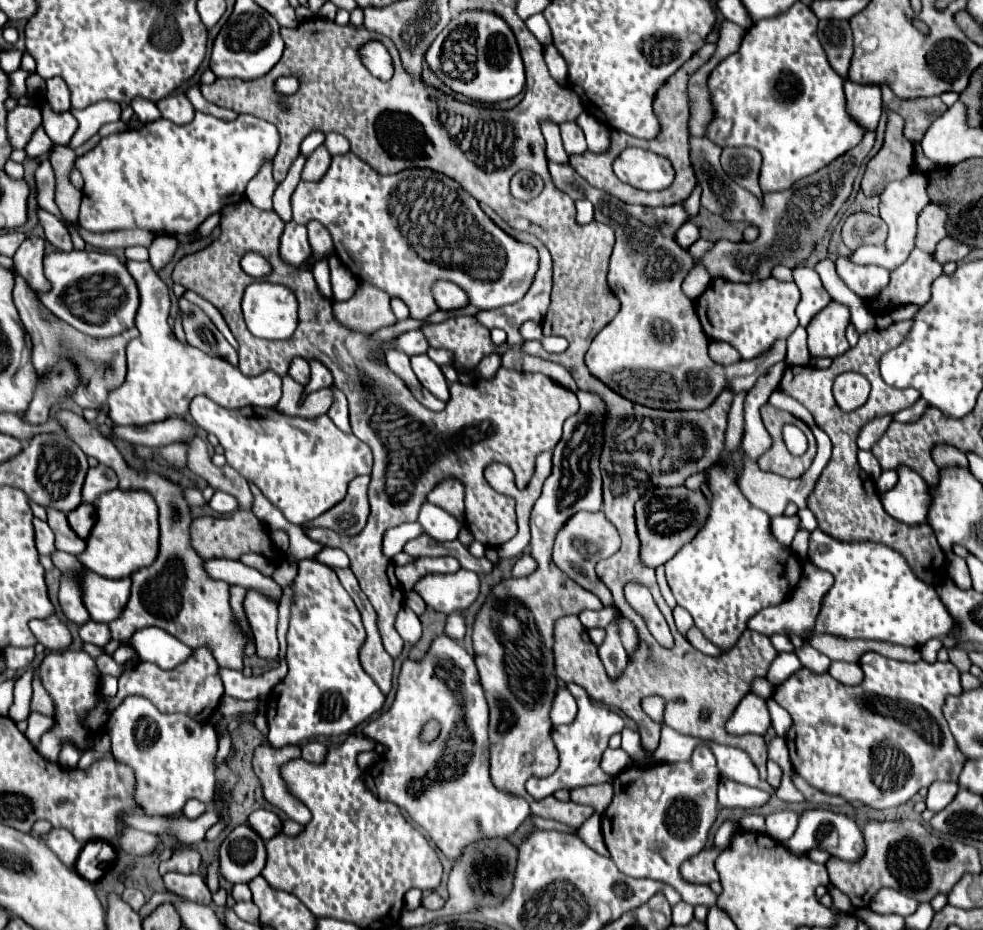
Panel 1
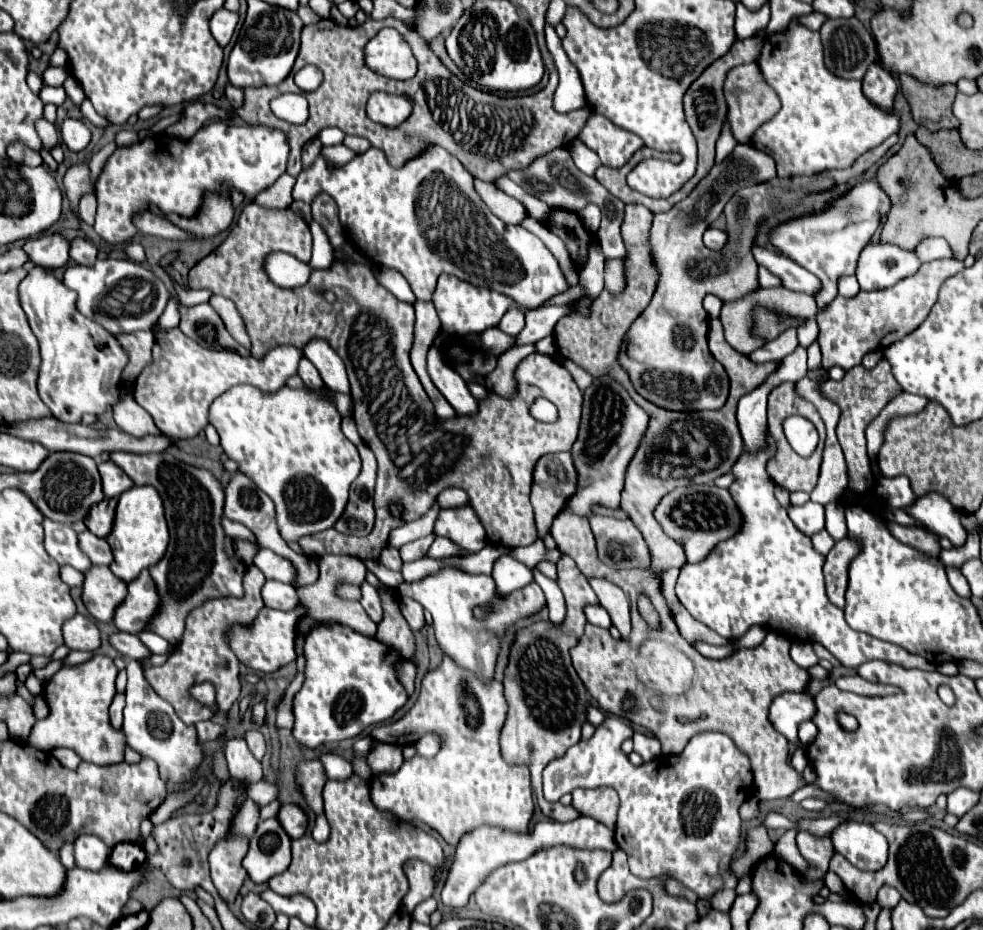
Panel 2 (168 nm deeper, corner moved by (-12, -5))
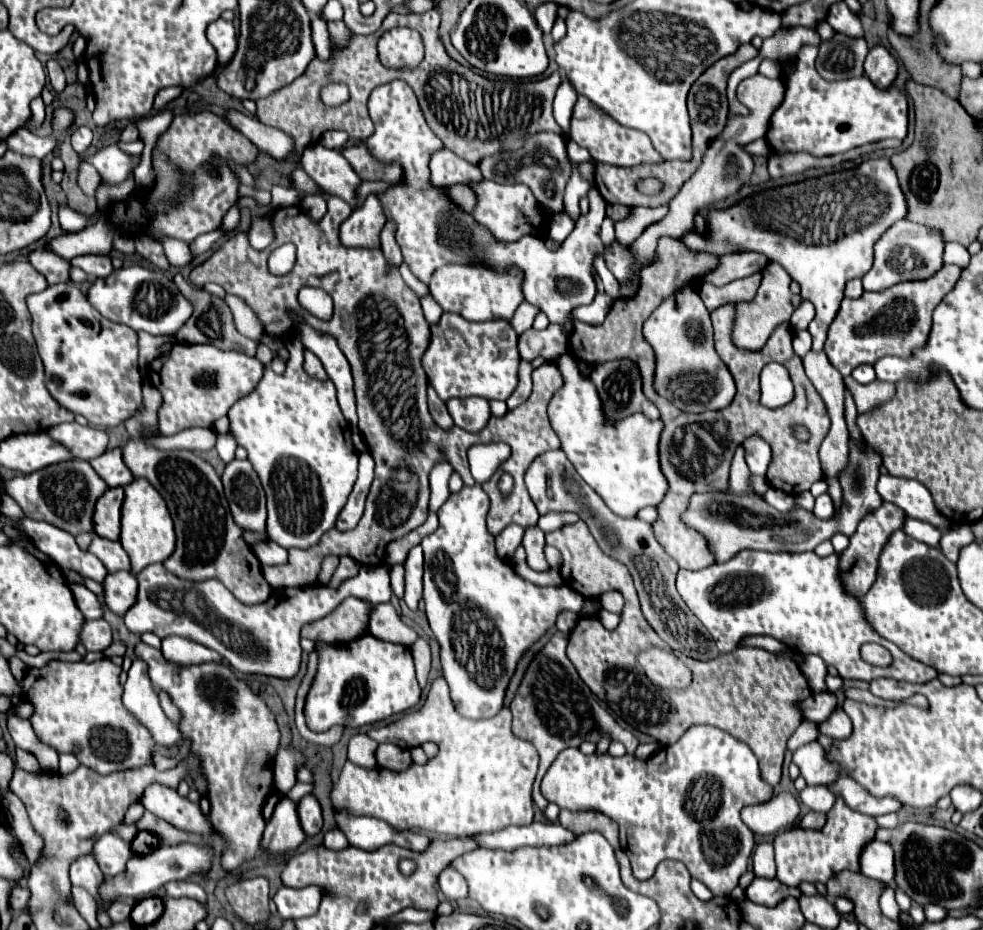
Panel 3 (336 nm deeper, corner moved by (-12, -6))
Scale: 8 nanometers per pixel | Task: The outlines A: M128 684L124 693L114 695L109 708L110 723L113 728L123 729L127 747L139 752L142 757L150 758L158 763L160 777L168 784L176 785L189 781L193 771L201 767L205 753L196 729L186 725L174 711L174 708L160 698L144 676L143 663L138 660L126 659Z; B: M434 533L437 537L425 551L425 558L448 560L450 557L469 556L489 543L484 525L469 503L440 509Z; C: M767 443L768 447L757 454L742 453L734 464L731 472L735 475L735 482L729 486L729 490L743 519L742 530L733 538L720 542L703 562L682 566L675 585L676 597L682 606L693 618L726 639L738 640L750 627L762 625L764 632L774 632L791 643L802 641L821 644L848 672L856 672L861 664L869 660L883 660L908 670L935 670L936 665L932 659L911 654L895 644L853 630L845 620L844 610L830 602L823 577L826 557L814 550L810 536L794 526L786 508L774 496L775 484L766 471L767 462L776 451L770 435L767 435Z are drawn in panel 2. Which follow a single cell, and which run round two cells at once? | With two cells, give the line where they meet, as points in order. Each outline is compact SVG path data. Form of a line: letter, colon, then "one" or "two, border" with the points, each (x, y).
A: two, border (125, 692), (122, 708), (123, 728)
B: two, border (437, 536), (447, 537), (464, 554)
C: one

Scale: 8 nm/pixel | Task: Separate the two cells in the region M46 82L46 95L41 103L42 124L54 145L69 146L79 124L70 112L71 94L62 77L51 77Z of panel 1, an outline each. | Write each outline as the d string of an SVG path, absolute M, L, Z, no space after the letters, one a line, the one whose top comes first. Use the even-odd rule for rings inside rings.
M51 77L46 82L46 95L43 101L48 102L54 113L62 113L71 108L71 94L68 84L62 77Z
M42 101L42 124L46 134L54 145L69 146L79 124L76 117L67 110L62 113L54 113L48 102Z

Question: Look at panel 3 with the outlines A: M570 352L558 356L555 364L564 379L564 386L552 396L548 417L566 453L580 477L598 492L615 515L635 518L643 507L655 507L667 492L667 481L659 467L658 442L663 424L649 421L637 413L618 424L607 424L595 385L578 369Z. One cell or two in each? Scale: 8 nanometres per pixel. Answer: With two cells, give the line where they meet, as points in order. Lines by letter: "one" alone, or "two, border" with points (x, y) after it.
A: one

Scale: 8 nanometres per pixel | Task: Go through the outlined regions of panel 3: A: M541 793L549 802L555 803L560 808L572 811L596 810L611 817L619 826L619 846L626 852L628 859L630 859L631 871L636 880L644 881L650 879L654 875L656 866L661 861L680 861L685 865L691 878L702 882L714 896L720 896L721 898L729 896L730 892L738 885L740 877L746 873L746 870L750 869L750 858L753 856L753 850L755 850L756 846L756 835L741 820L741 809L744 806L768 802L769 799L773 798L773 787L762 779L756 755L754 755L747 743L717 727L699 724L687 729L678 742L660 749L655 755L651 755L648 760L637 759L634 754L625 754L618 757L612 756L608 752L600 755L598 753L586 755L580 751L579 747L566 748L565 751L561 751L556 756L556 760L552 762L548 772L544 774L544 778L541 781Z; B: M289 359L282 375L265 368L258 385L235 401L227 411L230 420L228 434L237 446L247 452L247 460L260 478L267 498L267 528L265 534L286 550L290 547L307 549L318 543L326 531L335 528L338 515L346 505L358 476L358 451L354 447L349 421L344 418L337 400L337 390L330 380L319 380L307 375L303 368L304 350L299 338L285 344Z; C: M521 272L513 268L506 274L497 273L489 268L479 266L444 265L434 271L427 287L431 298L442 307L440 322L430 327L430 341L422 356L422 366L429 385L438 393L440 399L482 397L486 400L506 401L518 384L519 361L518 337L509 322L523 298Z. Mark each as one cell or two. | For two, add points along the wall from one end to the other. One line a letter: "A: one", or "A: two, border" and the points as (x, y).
A: one
B: one
C: two, border (443, 312), (459, 314), (467, 321), (473, 322), (496, 321), (498, 319), (508, 321)

